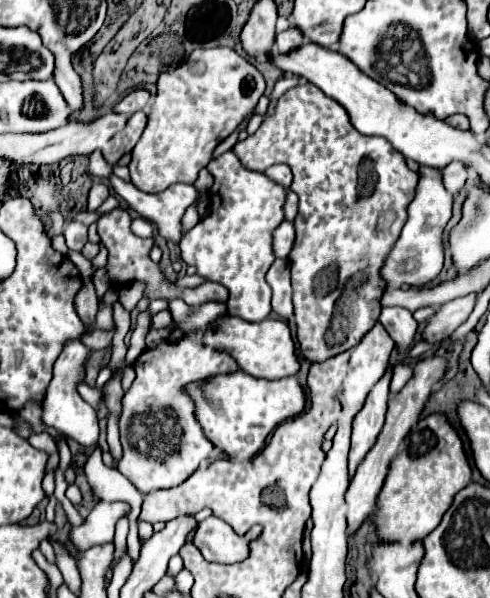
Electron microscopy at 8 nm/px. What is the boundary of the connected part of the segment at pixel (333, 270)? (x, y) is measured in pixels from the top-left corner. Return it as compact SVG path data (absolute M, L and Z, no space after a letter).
M300 83L292 89L288 89L280 99L278 99L278 105L274 109L274 113L270 117L266 117L260 125L260 129L252 135L252 137L246 137L244 141L236 141L232 145L232 151L236 153L236 157L240 159L240 163L244 167L250 167L252 171L266 171L268 167L272 165L278 165L278 163L284 163L292 169L292 175L294 175L294 181L290 185L290 191L294 191L300 199L300 211L298 211L298 217L294 221L294 227L296 227L296 241L294 241L294 247L292 247L292 253L290 253L290 263L292 263L292 289L294 289L294 317L296 317L296 337L298 337L298 343L300 343L300 353L304 355L304 359L308 359L310 363L324 363L326 359L330 357L336 357L338 353L344 353L348 349L352 349L356 343L360 343L362 335L366 335L372 327L372 323L378 321L378 315L380 315L380 295L384 291L384 281L380 279L380 265L384 263L384 255L388 255L388 251L394 247L396 239L400 237L400 231L406 223L406 209L410 205L410 201L414 199L416 195L416 185L418 185L418 175L414 171L408 169L406 165L406 159L404 155L400 155L398 151L394 151L394 147L386 141L386 139L380 139L380 137L368 137L368 135L360 135L352 123L348 123L348 113L344 111L344 107L340 107L340 103L336 103L334 99L328 99L314 83Z

